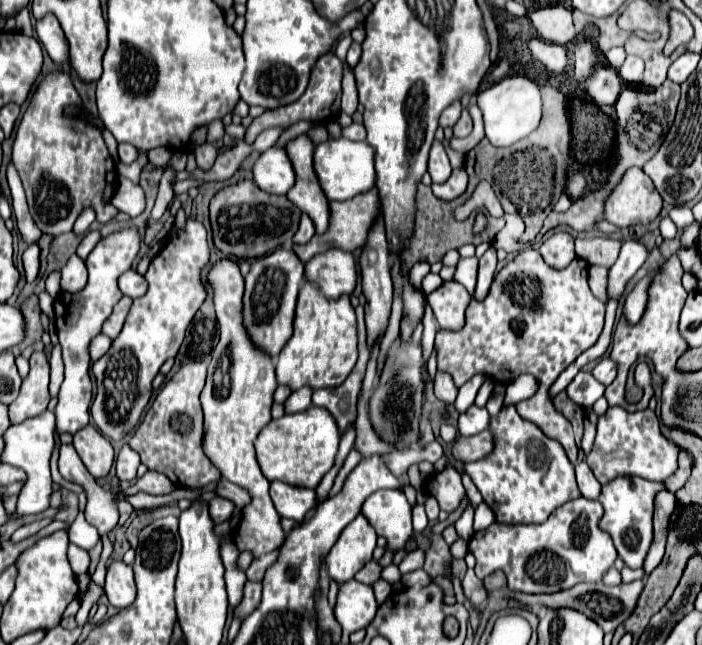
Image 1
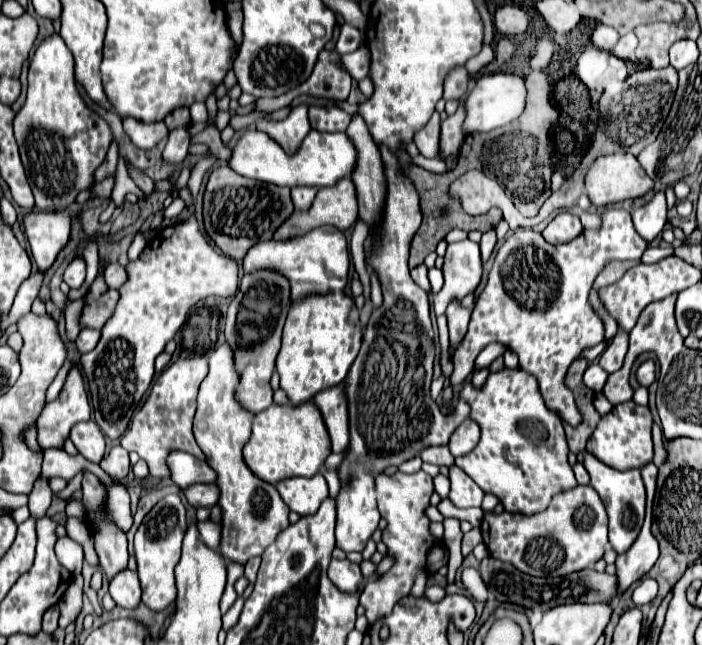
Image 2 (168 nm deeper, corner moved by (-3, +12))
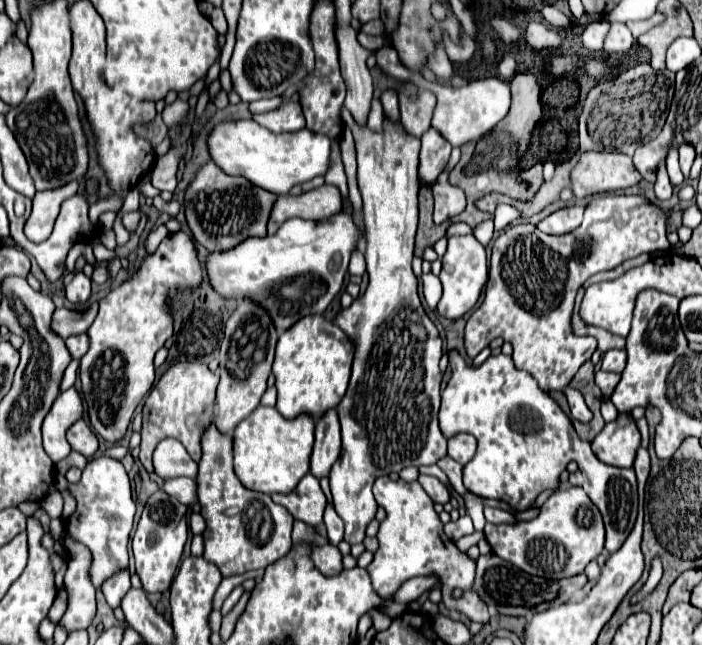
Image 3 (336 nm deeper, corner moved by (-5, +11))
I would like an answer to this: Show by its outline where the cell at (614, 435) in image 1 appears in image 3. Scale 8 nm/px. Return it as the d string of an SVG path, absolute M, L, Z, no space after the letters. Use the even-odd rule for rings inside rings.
M621 413L613 423L607 423L605 429L593 439L591 449L607 465L613 467L631 467L635 461L635 451L639 449L639 429L631 415Z

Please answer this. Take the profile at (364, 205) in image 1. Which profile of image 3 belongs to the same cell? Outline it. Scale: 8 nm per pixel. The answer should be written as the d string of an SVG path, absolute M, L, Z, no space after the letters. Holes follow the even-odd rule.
M321 185L301 195L277 195L271 221L267 221L267 235L273 235L281 223L291 217L321 221L341 211L341 193L335 185Z

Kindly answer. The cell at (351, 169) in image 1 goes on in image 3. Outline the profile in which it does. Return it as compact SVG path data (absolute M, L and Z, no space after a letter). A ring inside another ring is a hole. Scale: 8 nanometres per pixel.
M253 119L225 121L211 129L207 149L215 165L227 175L247 177L253 185L275 195L285 195L295 183L305 183L317 175L325 175L329 167L331 141L325 135L301 129L295 133L275 135Z

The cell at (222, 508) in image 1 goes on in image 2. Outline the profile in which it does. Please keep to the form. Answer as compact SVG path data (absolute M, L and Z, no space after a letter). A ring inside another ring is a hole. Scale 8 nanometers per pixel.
M193 484L185 490L187 500L195 508L213 508L219 500L217 484Z

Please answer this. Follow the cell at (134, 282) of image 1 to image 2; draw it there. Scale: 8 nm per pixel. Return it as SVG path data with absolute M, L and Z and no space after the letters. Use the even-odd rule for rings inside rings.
M113 262L105 268L105 282L109 284L109 288L121 288L121 284L125 284L125 280L127 280L125 266Z

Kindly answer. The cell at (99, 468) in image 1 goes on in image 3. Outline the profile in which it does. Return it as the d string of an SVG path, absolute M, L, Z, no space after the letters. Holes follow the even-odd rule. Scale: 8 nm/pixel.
M79 419L77 423L73 423L69 427L67 441L73 451L79 451L85 457L91 457L99 449L99 441L97 441L95 433L91 431L91 427L83 419Z

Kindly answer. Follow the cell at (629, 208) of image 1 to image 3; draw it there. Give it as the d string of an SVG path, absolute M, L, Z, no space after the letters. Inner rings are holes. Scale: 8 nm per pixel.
M587 151L571 171L571 189L577 199L633 187L641 181L631 157L623 153Z

